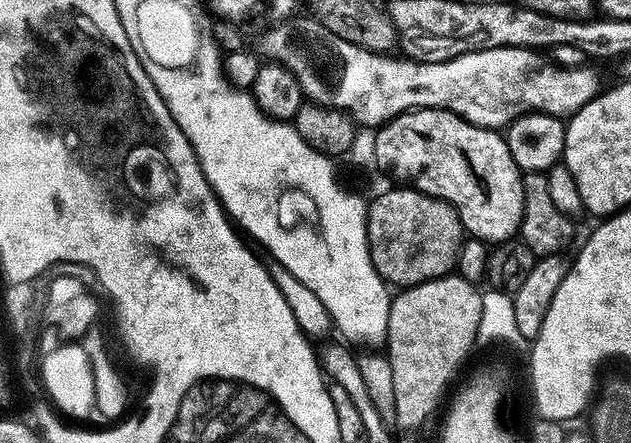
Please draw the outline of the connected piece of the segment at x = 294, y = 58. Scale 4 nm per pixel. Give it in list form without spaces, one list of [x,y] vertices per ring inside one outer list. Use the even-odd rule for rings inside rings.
[[[271,25],[264,30],[267,32],[260,37],[259,47],[267,54],[266,58],[284,67],[299,83],[300,90],[310,102],[317,103],[320,107],[346,111],[360,128],[378,129],[406,111],[435,107],[438,111],[452,111],[478,127],[503,129],[514,119],[528,113],[570,117],[601,90],[599,75],[591,65],[560,67],[548,56],[547,60],[543,56],[546,54],[530,47],[490,47],[440,63],[416,63],[414,59],[394,59],[394,54],[358,47],[320,26],[316,26],[315,31],[304,37],[303,48],[299,51],[299,31],[287,26],[291,25]]]

